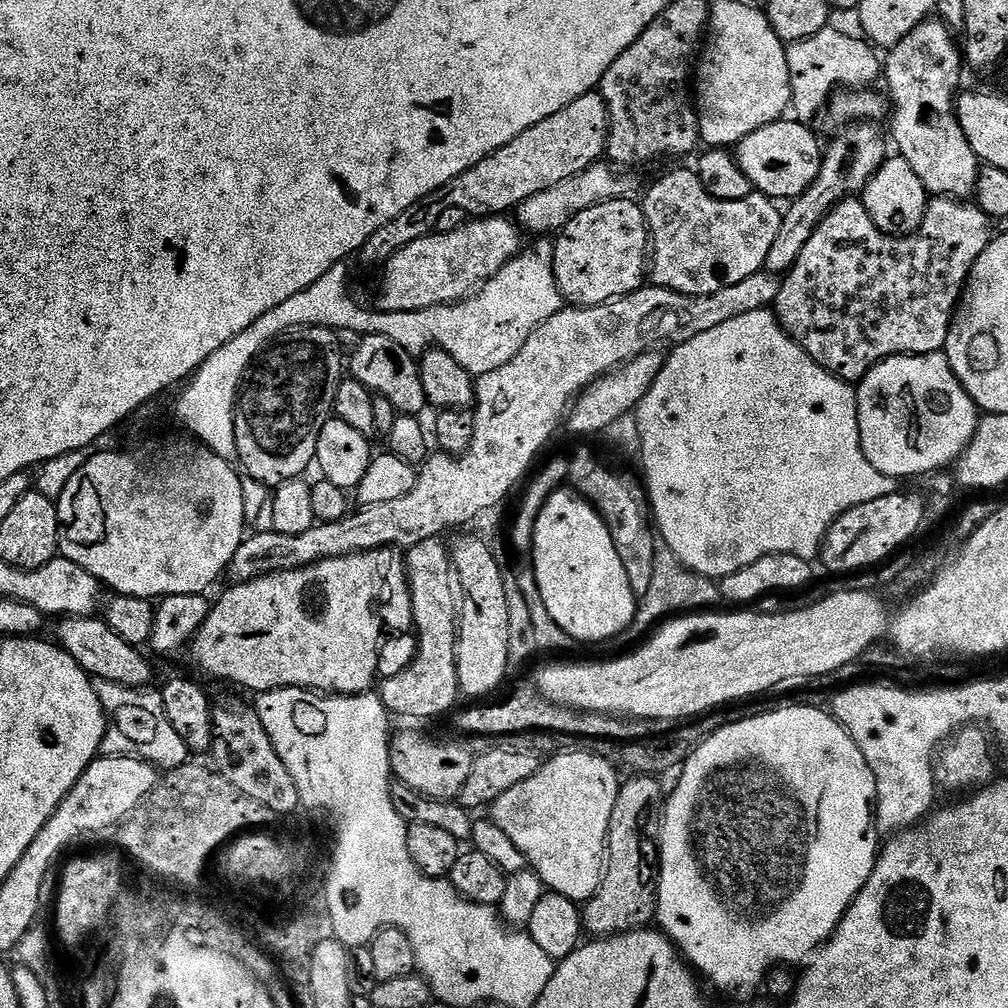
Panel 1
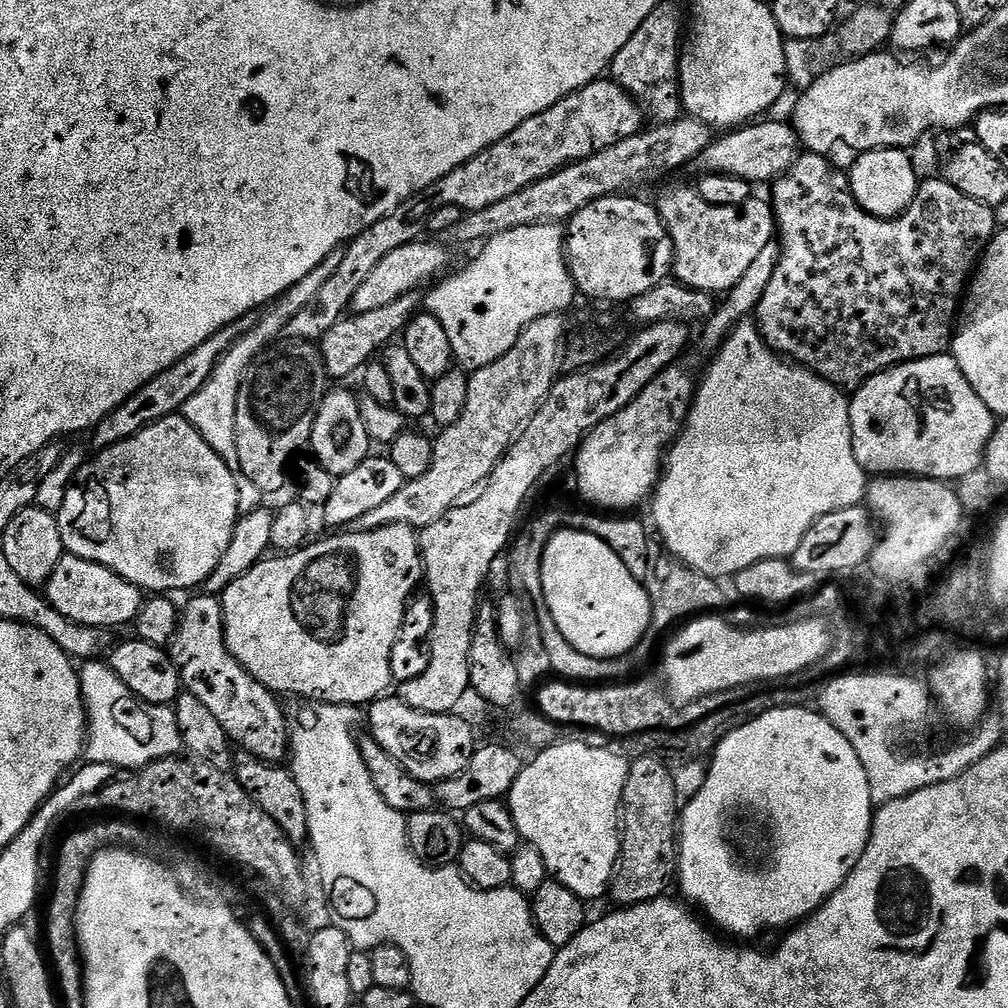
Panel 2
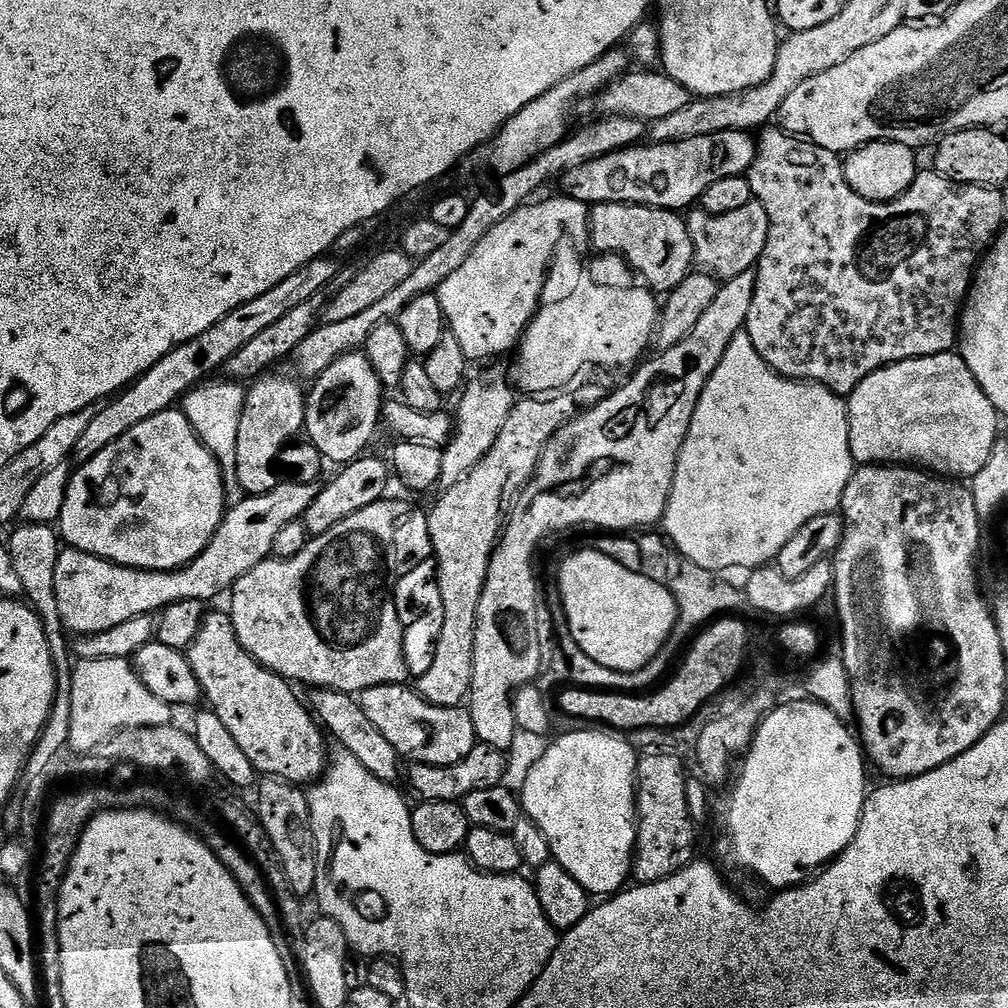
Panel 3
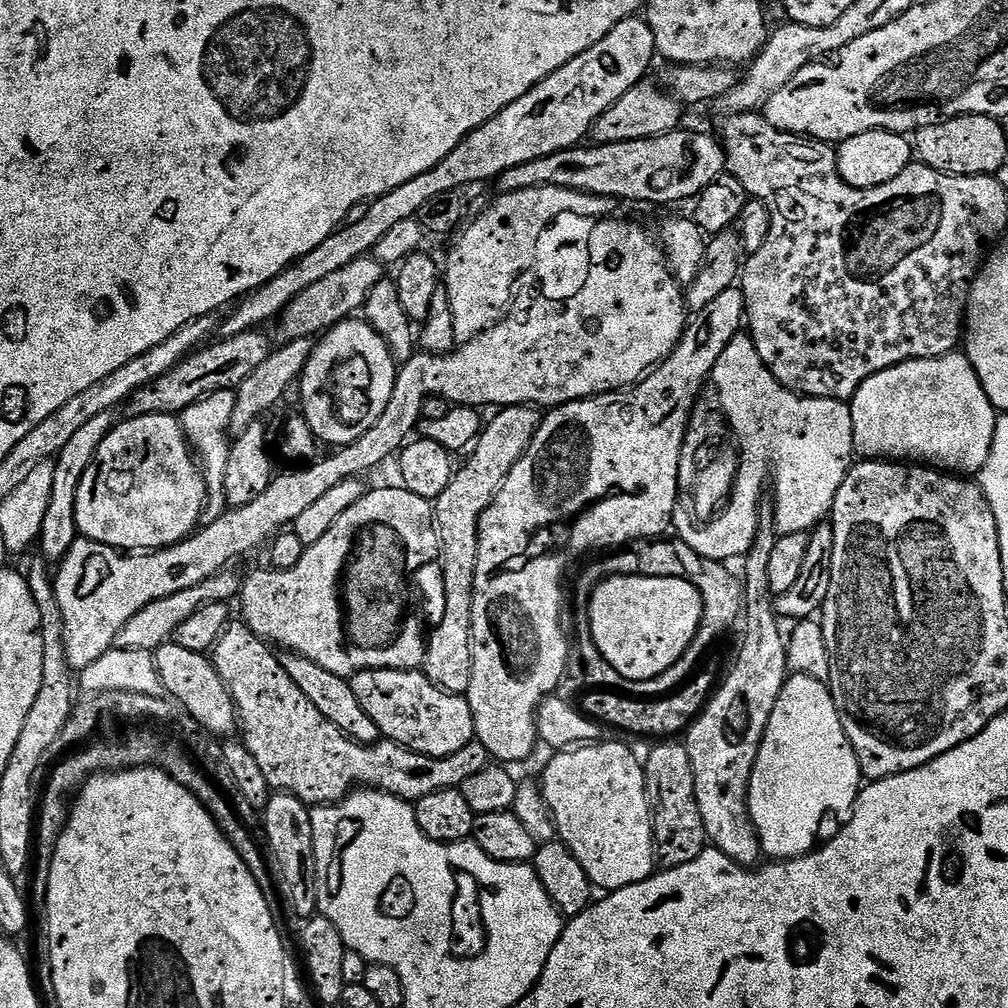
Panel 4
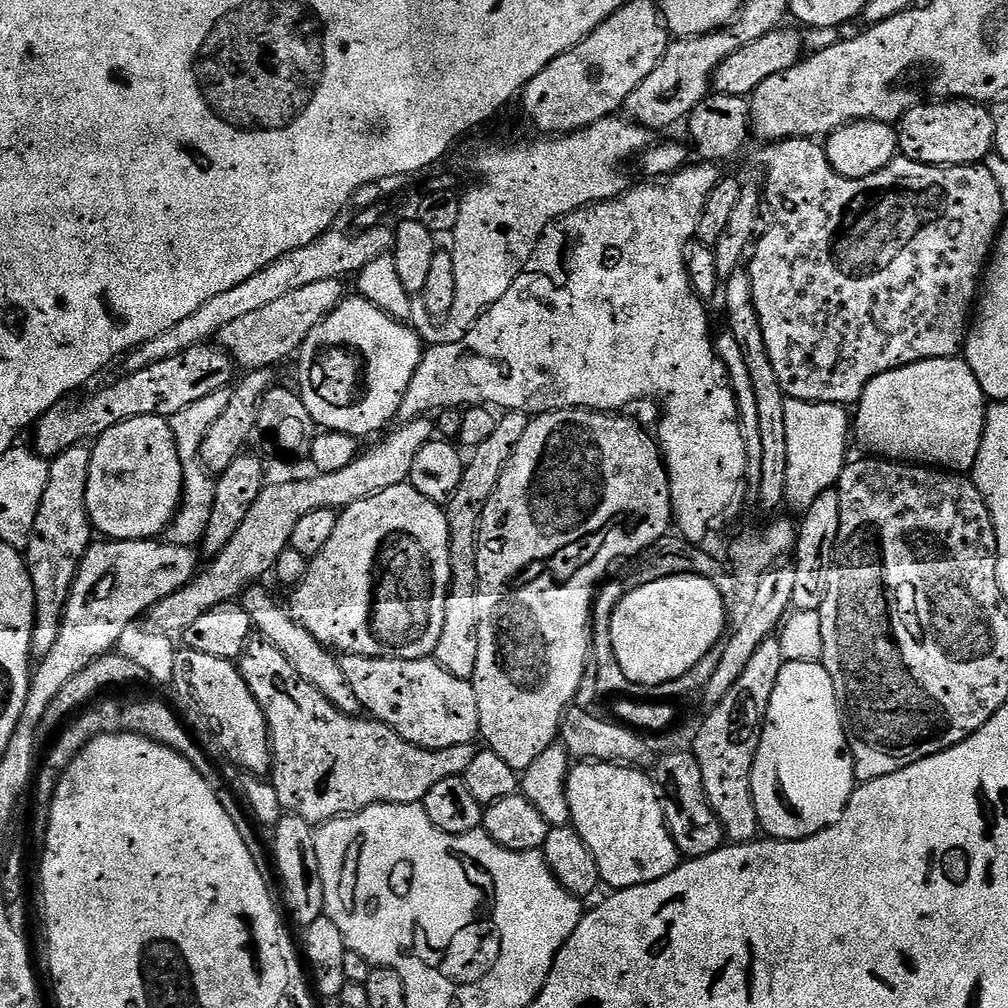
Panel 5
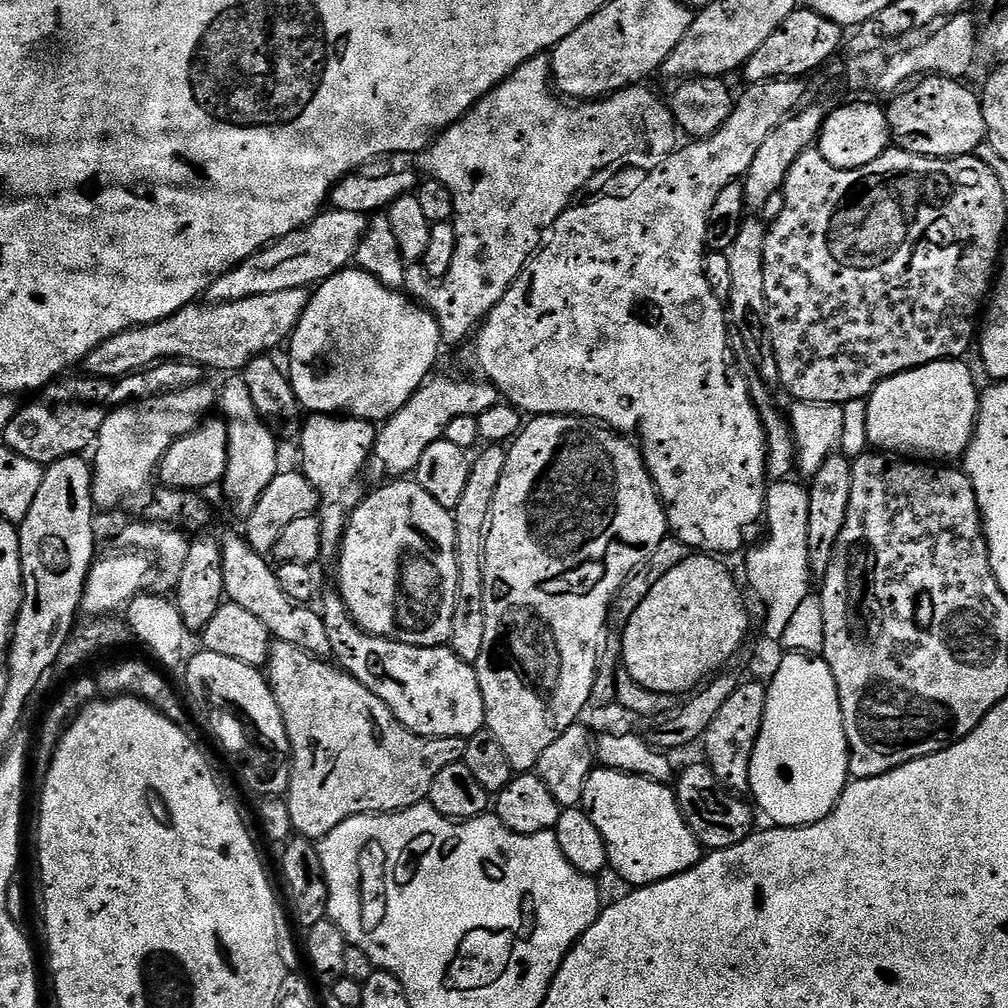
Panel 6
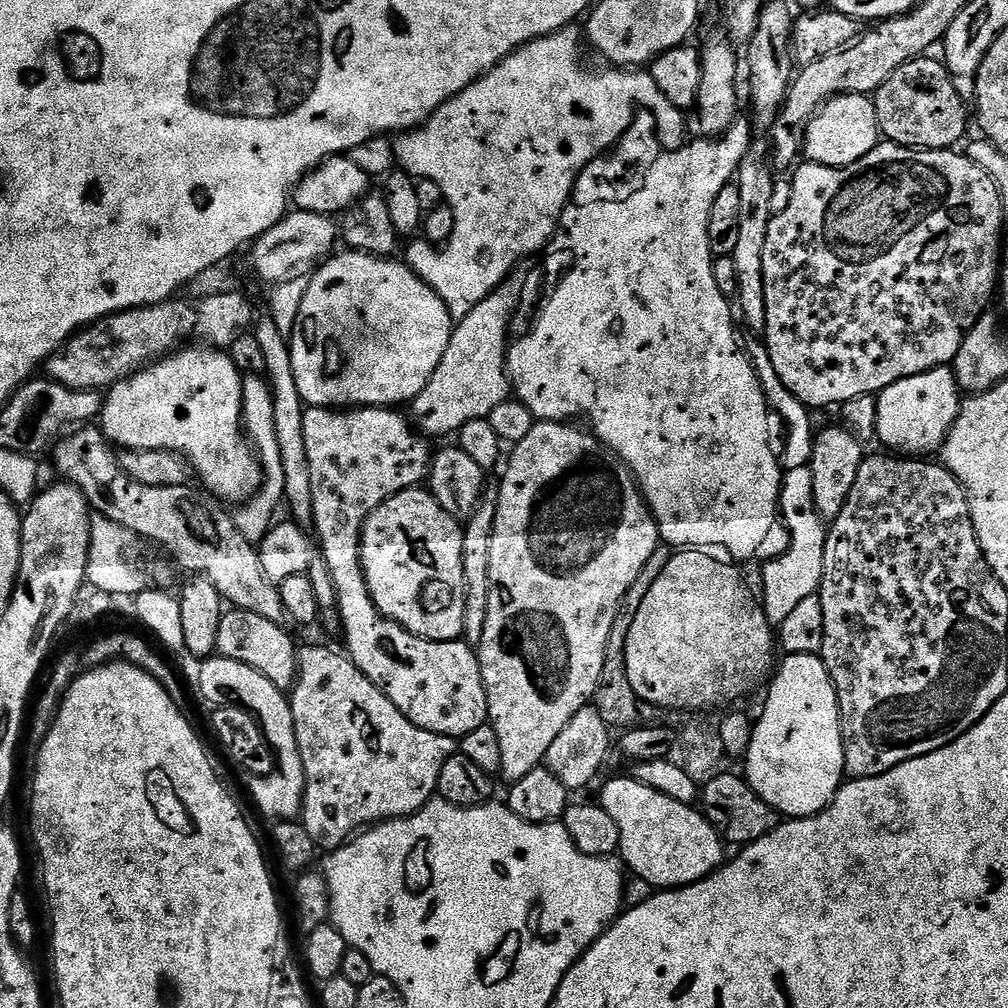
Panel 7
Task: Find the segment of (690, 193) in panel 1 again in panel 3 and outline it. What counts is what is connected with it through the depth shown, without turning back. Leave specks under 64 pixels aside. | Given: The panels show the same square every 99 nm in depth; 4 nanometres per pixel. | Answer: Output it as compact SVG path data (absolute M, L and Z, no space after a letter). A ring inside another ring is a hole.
M755 202L734 210L731 214L710 214L692 210L686 216L690 242L694 246L695 263L710 276L723 282L743 272L751 272L760 261L762 250L768 244L770 222L766 210Z

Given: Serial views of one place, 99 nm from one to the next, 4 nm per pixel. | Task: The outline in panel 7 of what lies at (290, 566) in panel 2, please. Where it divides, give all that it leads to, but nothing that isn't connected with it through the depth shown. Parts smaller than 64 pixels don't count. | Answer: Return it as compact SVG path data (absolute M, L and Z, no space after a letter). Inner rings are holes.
M423 487L408 488L392 496L370 514L360 533L360 561L366 586L377 610L390 620L397 620L410 634L427 640L459 640L464 634L464 599L466 586L462 574L461 521L446 514Z

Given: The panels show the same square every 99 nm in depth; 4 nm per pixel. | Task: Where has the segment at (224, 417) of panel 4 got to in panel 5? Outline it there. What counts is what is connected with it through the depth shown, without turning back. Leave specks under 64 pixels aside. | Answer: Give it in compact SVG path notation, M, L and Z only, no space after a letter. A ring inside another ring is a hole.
M228 388L214 390L207 398L202 398L199 402L194 402L191 406L186 406L186 410L178 410L170 418L172 425L171 447L176 447L176 456L180 459L180 468L184 471L184 505L176 512L176 517L169 526L165 541L172 545L186 545L195 547L203 541L206 534L206 522L210 522L210 510L214 510L214 490L216 482L213 473L209 472L207 466L200 460L201 444L214 422L222 418L227 404L232 397Z

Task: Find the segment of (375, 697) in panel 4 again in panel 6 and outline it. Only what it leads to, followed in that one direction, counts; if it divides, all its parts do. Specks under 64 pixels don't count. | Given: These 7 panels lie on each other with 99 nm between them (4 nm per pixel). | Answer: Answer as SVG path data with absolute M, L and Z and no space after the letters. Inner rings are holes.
M332 590L332 593L325 598L322 615L326 634L330 637L330 650L335 663L354 678L358 678L362 686L378 694L378 698L382 698L382 702L390 706L394 718L398 718L398 722L402 722L406 730L430 738L462 738L463 740L485 731L482 686L478 682L478 674L475 667L462 662L462 658L458 658L458 654L454 654L451 647L419 648L387 636L371 636L356 625L354 618L348 613L346 602L336 590Z

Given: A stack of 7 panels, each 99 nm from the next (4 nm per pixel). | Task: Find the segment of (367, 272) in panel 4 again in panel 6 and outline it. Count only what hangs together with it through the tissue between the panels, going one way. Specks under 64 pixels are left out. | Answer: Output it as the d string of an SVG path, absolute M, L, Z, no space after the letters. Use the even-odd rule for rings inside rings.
M295 288L225 304L188 304L170 318L114 334L114 338L102 342L88 355L82 368L87 375L117 380L165 360L188 360L204 370L213 368L223 374L240 374L254 358L271 353L271 348L283 345L291 337L308 308L309 299L308 288Z

